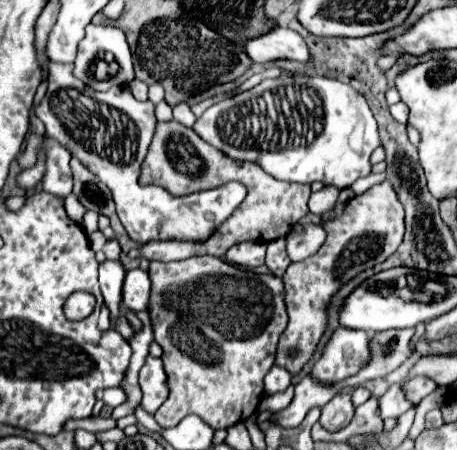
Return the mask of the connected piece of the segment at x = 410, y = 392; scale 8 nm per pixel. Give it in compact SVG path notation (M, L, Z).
M418 375L416 379L408 379L402 383L402 391L406 395L406 399L414 405L418 405L426 395L430 395L434 389L436 389L436 381L434 379L428 379L424 375Z

